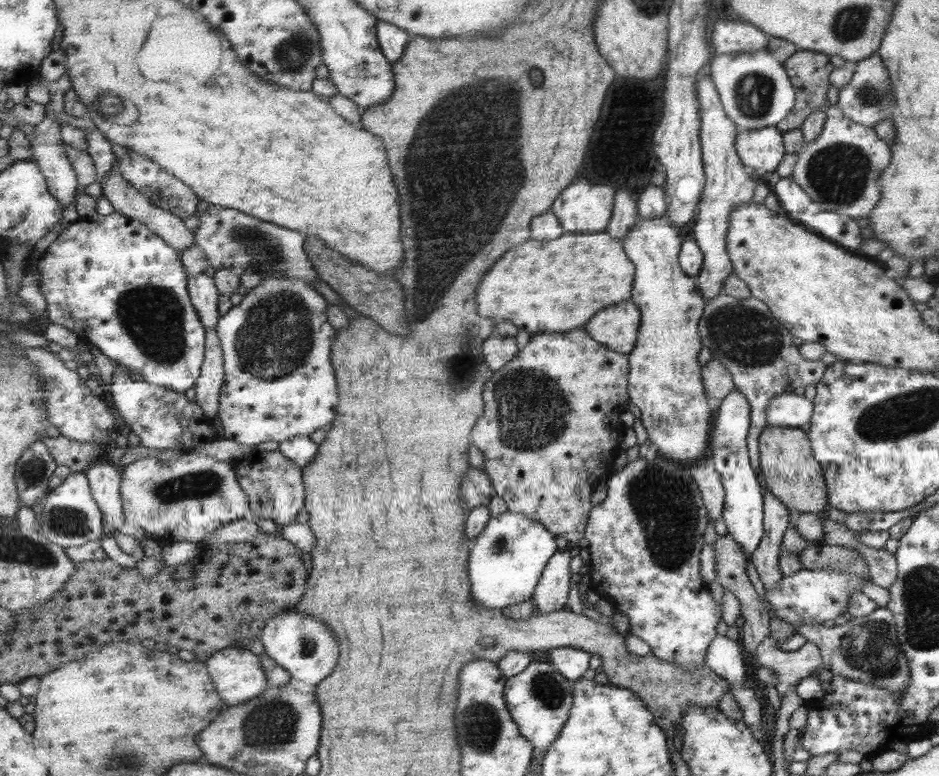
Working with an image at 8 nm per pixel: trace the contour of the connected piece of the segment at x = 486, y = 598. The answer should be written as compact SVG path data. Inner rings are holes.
M506 511L505 513L491 518L486 528L474 538L470 549L470 580L474 580L474 600L482 608L494 608L504 610L513 604L524 603L532 600L536 586L549 562L549 560L560 550L556 548L556 537L533 517L524 513Z

